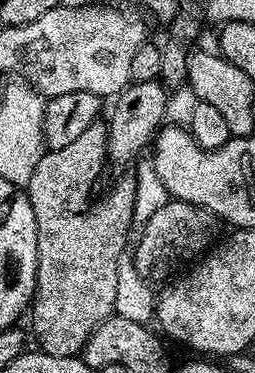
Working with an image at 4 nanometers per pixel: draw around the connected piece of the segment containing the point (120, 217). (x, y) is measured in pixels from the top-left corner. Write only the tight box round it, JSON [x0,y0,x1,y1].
[26,122,136,356]

